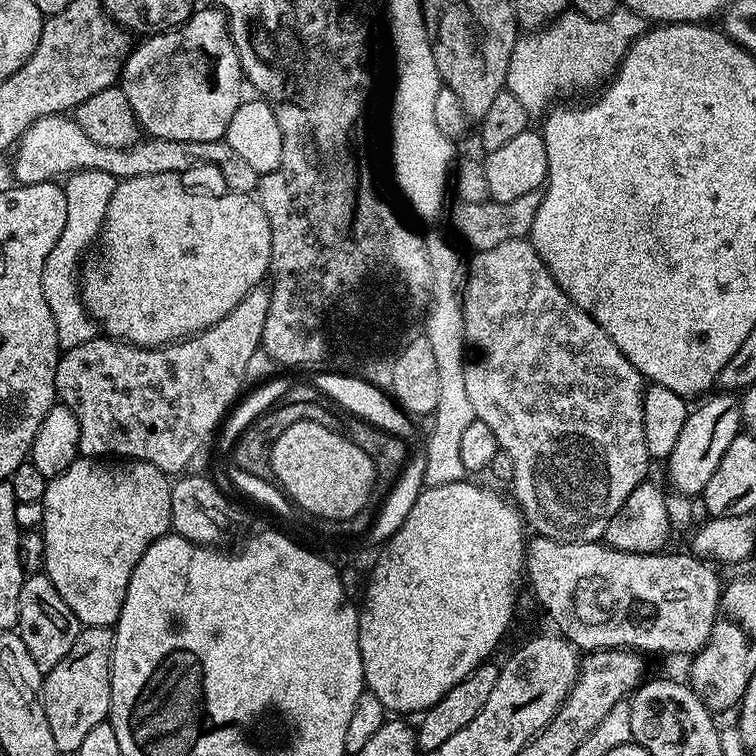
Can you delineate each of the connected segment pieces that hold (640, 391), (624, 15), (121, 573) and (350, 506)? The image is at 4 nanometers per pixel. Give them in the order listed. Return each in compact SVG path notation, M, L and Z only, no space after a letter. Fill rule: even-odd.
M531 239L507 240L494 250L482 250L471 257L473 260L466 264L466 275L462 280L462 303L464 306L464 342L470 349L470 359L464 365L466 374L466 391L470 403L474 406L476 419L486 422L490 430L494 430L494 438L498 438L501 449L510 454L514 461L514 478L510 485L511 495L518 505L527 527L537 536L554 538L558 542L590 542L597 543L603 537L610 520L630 492L646 480L649 475L648 464L650 457L646 450L646 430L643 422L643 402L646 381L640 372L614 346L610 334L590 318L583 310L569 300L554 282L554 278L546 270L542 258L534 250Z
M623 6L601 20L591 20L574 10L563 12L548 27L529 31L517 39L514 54L510 54L510 70L506 70L507 91L522 102L529 117L543 117L559 96L599 89L611 80L628 47L645 31L644 17Z
M77 458L70 467L48 480L44 491L44 537L43 575L54 582L54 590L62 594L62 602L70 606L81 625L89 628L112 628L120 617L122 602L126 598L126 586L130 586L130 574L138 566L138 558L158 538L169 535L170 490L169 473L158 470L141 460L127 462L93 462Z
M311 418L294 419L290 430L274 442L272 451L272 476L283 493L297 509L309 512L312 518L346 520L369 507L372 500L372 485L375 482L375 466L371 455L363 452L352 440L347 440L336 428L327 428Z

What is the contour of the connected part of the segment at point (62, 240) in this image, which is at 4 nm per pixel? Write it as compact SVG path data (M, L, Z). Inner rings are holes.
M84 170L71 173L62 184L66 194L66 226L62 226L62 234L58 234L58 242L54 242L54 250L46 254L46 262L42 266L42 298L46 298L46 306L50 306L50 314L54 314L54 330L58 330L58 346L61 353L74 350L74 346L82 346L82 342L90 342L98 335L98 325L85 310L84 302L80 298L80 274L82 261L86 256L84 251L88 247L91 249L103 233L104 219L117 183L113 176L102 170Z

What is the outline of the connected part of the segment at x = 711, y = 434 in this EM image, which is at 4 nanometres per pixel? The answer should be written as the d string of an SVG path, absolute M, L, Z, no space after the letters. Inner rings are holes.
M718 392L718 395L709 398L697 409L695 407L689 411L686 423L678 434L677 445L666 461L668 478L675 487L673 489L681 495L695 497L703 493L727 447L742 430L741 399L735 393Z

